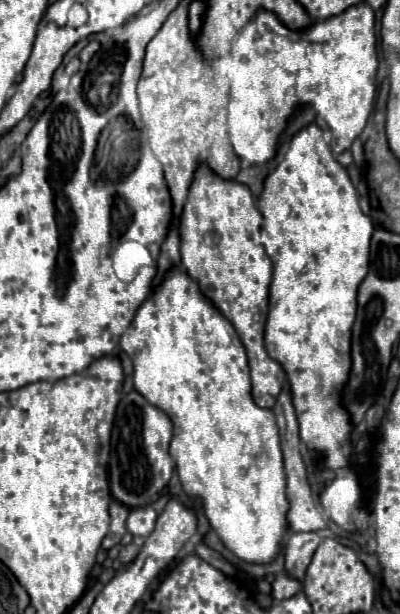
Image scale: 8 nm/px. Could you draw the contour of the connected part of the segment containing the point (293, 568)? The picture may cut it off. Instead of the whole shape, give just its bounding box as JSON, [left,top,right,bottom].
[285,532,311,580]

